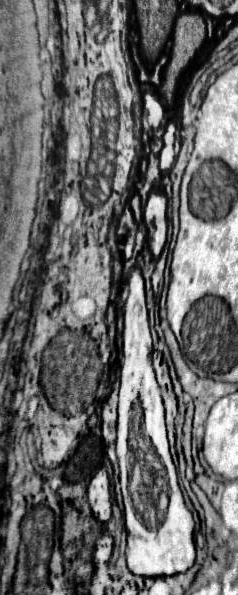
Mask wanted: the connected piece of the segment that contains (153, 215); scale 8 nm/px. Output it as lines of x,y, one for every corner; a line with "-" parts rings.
156,188
144,208
144,224
148,230
148,246
152,252
152,258
158,260
162,254
162,248
166,246
166,232
168,232
168,220
166,220
166,196

